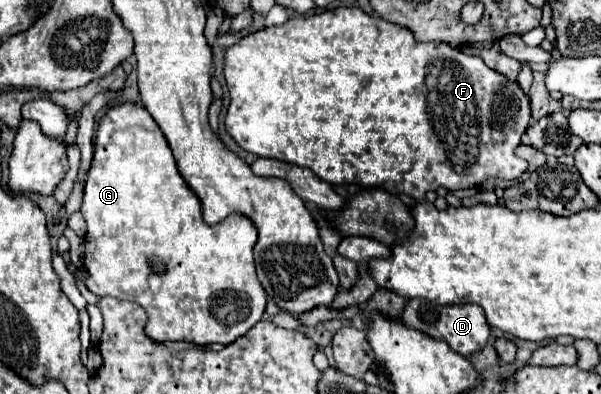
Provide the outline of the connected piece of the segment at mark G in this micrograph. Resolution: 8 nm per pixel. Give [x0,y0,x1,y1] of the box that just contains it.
[82,103,266,345]

